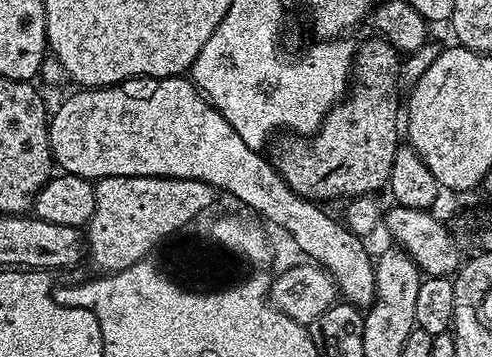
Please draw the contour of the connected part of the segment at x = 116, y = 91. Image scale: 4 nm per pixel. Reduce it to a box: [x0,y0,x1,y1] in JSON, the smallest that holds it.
[48,75,376,311]

